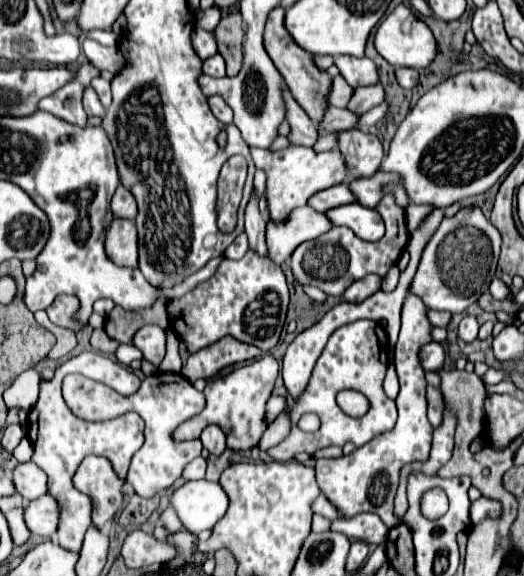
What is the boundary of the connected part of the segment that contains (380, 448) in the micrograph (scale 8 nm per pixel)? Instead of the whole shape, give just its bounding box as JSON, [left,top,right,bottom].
[315,296,433,528]

